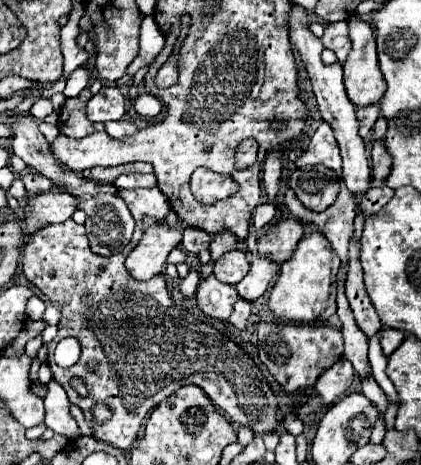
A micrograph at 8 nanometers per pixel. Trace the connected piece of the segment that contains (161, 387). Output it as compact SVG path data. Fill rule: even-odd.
M73 219L41 227L37 233L29 235L27 243L21 247L25 277L51 301L63 305L59 335L47 345L47 361L55 381L63 385L71 403L79 405L85 419L91 421L93 435L117 449L131 449L145 415L185 385L201 387L211 397L213 405L257 435L279 431L277 397L253 357L213 325L177 307L167 293L163 275L143 283L133 279L125 269L127 255L129 251L121 251L103 257L83 247L83 225L77 225ZM85 291L93 297L91 307L81 307L81 293ZM69 335L81 341L83 353L73 367L59 369L53 361L53 349ZM89 363L95 363L93 371ZM75 375L87 383L89 397L79 397L71 389L69 379ZM97 401L107 403L113 411L113 417L103 425L95 423L89 411Z

